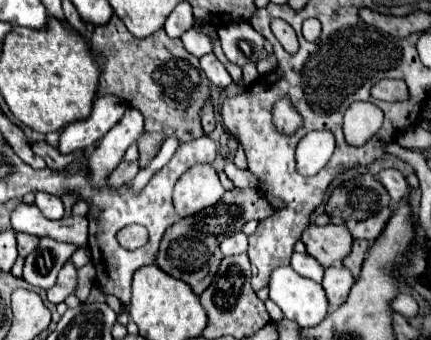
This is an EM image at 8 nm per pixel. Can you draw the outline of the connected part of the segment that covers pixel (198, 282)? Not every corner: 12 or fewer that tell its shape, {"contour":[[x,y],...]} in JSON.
{"contour":[[255,189],[165,231],[157,265],[201,295],[221,263],[219,243],[243,219],[273,215]]}

